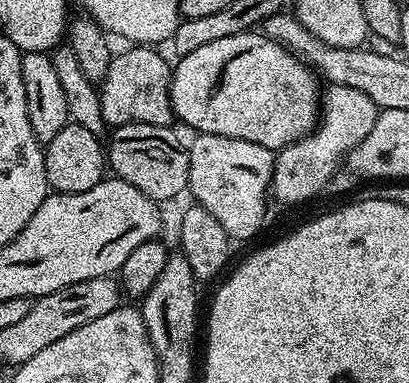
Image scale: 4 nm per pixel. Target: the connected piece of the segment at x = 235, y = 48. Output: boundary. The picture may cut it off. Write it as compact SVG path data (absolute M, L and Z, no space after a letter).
M260 31L206 43L206 47L198 47L198 51L190 51L190 55L179 58L172 71L170 99L175 120L196 129L192 131L197 134L246 139L248 143L258 143L273 151L307 137L316 128L322 113L322 85L312 66Z

